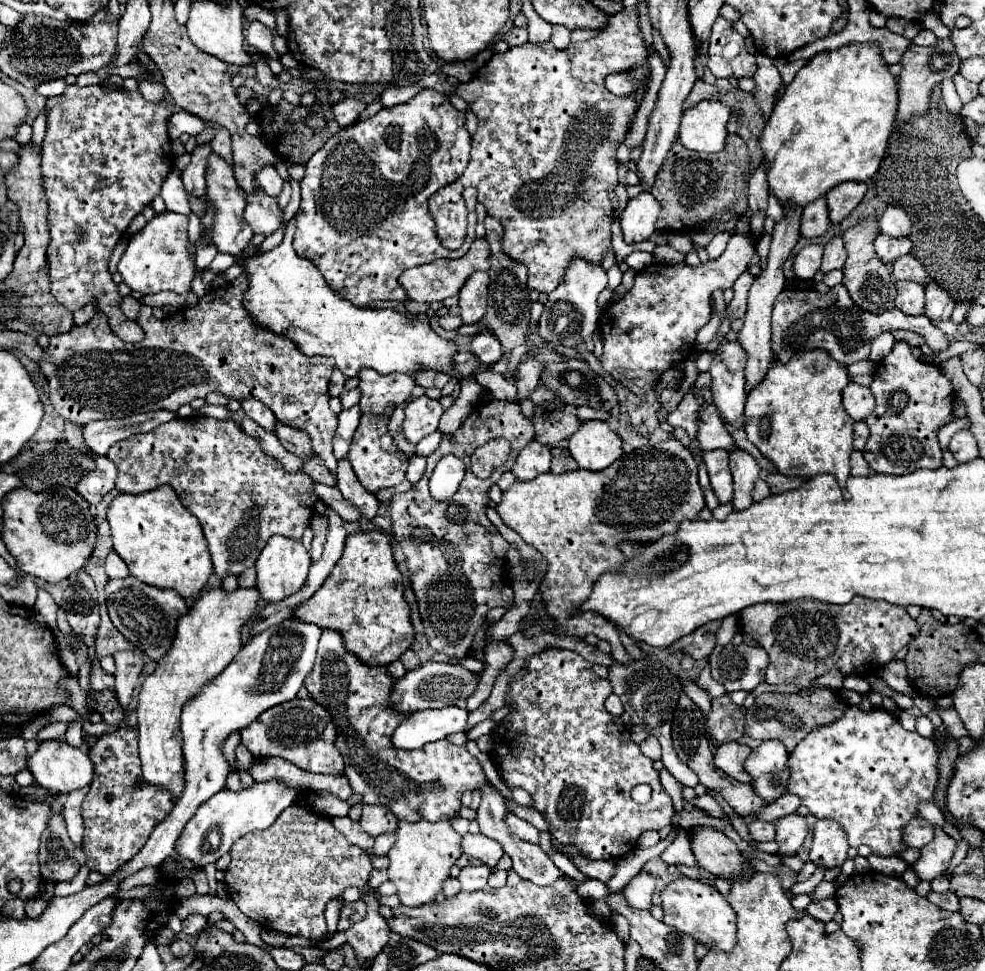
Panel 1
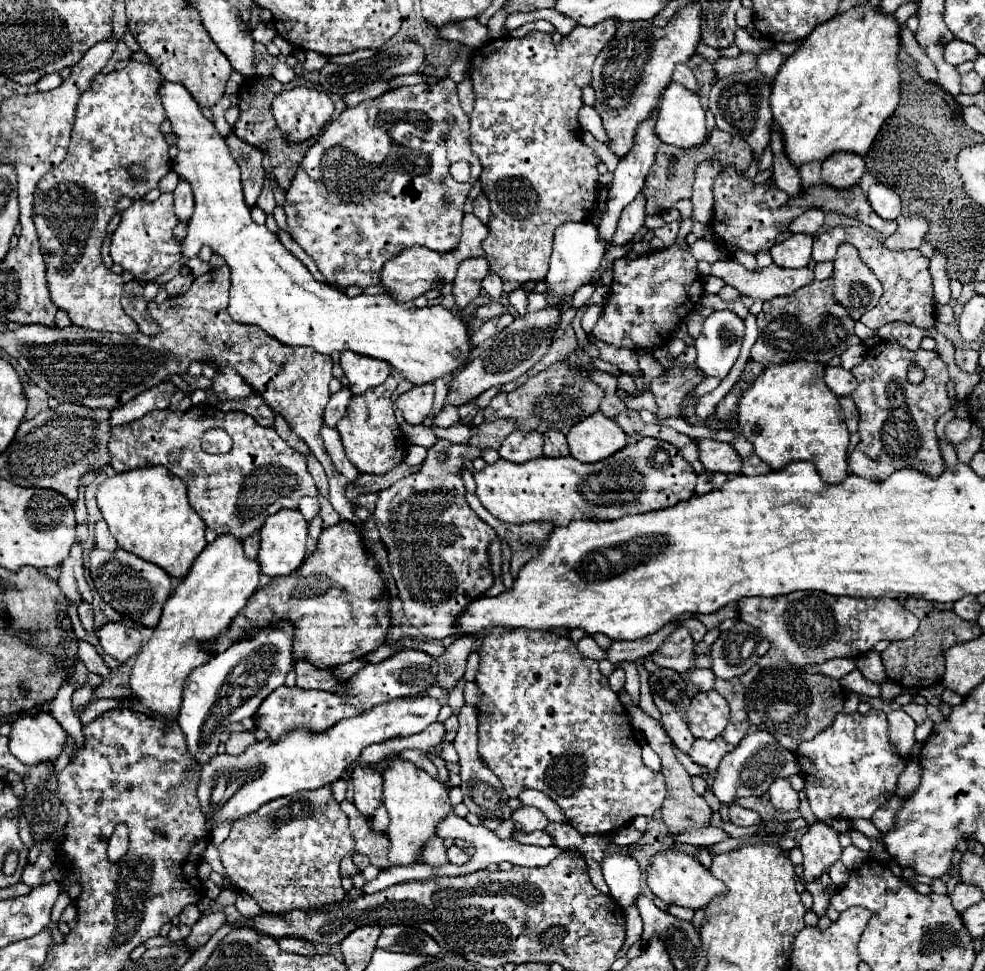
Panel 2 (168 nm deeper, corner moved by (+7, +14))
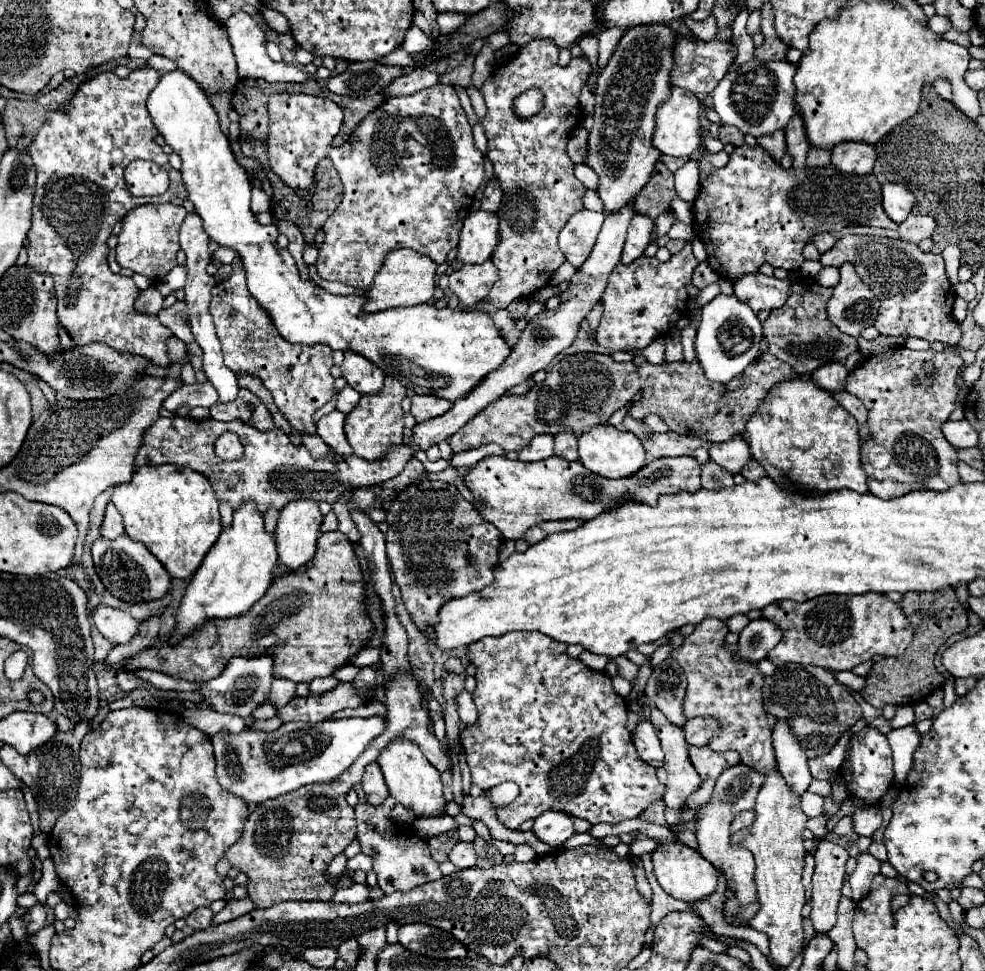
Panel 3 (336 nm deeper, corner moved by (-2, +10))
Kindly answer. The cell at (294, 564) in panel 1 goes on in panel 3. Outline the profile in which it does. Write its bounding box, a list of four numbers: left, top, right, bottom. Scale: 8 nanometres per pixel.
[275,500,321,570]

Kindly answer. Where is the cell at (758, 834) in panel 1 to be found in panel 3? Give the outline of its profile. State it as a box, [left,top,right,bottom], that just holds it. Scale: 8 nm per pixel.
[731,810,755,832]

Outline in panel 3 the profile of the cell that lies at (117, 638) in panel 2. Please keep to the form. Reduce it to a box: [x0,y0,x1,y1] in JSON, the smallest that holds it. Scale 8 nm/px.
[91,604,137,644]

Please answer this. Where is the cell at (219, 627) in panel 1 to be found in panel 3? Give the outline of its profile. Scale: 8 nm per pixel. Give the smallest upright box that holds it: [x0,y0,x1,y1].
[169,500,275,642]

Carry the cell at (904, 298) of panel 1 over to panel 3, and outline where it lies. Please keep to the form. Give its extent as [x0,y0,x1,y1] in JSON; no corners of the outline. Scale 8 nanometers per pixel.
[819,236,961,344]

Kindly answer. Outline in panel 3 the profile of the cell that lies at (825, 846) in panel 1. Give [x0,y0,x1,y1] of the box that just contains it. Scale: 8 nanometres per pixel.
[811,840,849,934]

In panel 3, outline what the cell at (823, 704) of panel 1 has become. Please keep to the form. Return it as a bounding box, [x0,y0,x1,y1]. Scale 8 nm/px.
[763,664,863,758]

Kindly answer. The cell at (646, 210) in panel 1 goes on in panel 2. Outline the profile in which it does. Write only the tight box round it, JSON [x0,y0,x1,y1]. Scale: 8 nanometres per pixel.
[612,192,646,246]

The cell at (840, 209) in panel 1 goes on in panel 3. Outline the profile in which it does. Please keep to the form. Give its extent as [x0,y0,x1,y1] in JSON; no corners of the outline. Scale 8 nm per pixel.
[831,142,875,174]

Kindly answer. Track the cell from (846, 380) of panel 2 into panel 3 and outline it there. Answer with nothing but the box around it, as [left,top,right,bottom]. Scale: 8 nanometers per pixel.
[811,362,849,392]

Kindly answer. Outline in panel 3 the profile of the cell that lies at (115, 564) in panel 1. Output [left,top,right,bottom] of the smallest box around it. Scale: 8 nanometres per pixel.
[101,502,123,538]

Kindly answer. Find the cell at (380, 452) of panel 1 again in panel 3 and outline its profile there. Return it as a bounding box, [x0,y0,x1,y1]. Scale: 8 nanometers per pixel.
[345,376,407,460]

